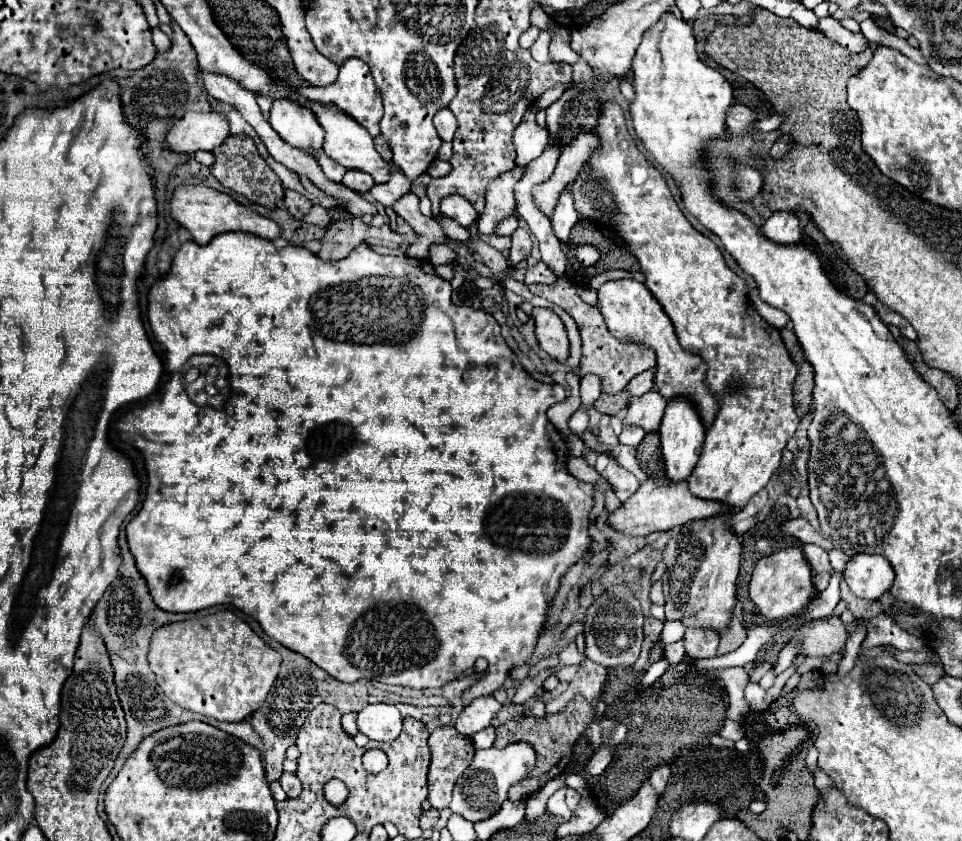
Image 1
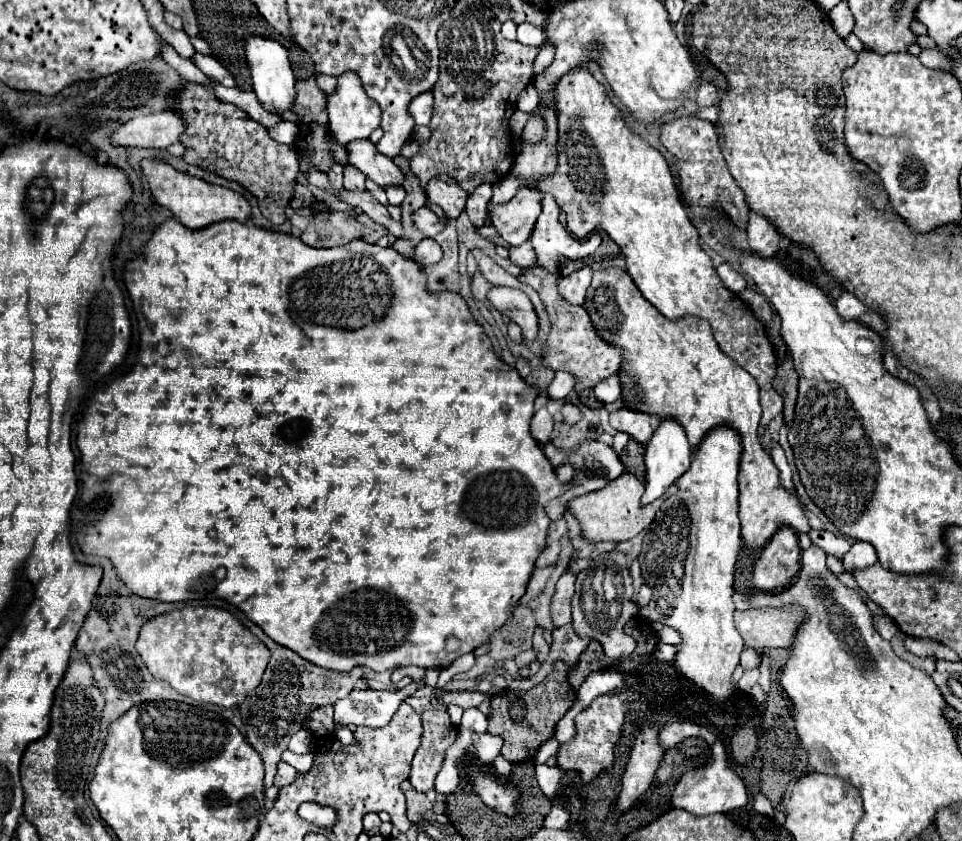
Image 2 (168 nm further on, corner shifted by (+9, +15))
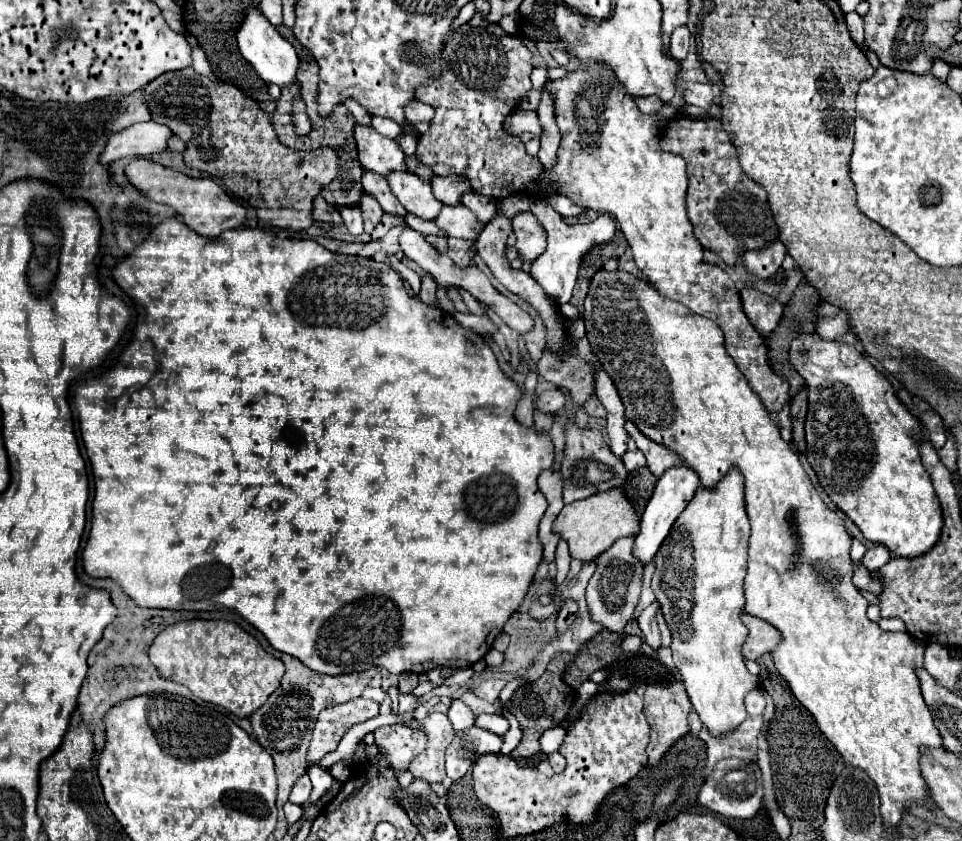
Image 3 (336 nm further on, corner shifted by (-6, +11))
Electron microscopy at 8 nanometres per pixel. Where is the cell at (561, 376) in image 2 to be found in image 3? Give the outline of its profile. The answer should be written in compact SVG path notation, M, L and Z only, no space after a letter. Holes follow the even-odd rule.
M562 389L544 391L544 393L538 397L538 409L540 409L540 411L556 413L556 411L564 409L564 405L566 405L566 395L562 393Z

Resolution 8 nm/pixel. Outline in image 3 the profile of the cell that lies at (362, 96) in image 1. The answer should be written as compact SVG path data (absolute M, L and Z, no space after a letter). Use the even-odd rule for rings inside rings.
M356 123L354 139L356 139L356 147L358 147L358 159L364 169L380 173L384 177L394 169L398 169L398 171L406 169L404 153L396 145L396 141L380 135L374 127Z

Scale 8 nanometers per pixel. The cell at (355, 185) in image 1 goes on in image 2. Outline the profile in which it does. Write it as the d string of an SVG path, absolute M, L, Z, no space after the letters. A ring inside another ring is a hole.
M353 165L345 167L345 189L347 191L365 191L365 175Z

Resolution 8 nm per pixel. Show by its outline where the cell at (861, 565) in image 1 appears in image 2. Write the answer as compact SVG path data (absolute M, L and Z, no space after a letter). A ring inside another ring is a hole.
M855 541L843 559L843 567L845 567L845 571L851 573L853 569L869 567L875 561L877 561L877 551L873 549L873 545L869 545L865 541Z

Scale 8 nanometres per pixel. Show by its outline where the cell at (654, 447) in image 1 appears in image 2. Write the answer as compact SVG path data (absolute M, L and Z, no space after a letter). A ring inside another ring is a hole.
M629 439L627 447L625 447L623 453L619 455L619 459L621 459L625 471L627 471L627 473L633 473L635 477L645 477L645 463L643 463L643 451L645 451L645 449L641 449L641 447L643 447L641 443L637 445L635 439Z

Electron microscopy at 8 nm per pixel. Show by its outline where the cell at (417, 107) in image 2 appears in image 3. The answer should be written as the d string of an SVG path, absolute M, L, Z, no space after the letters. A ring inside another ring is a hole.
M410 101L408 103L408 109L406 109L406 117L408 117L408 123L416 125L416 123L430 123L432 117L434 117L434 107L428 105L428 103L422 103L422 101Z

